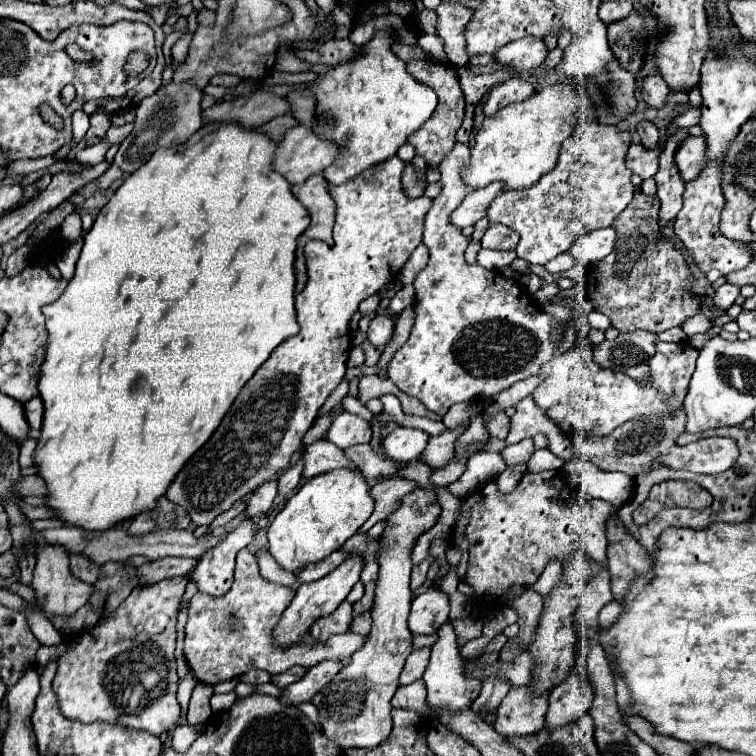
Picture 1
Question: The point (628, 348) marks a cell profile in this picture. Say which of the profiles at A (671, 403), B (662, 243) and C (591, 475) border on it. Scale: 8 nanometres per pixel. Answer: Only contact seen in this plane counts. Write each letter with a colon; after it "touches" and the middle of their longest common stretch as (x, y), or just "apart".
A: touches (621, 371)
B: touches (639, 329)
C: apart

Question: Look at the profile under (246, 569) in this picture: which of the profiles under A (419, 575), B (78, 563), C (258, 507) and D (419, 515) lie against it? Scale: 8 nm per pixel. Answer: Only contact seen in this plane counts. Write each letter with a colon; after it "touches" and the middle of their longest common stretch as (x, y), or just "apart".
A: apart
B: apart
C: apart
D: touches (357, 651)

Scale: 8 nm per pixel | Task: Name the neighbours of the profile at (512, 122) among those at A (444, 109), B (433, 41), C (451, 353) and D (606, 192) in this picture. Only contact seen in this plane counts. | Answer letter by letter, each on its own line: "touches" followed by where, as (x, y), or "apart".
A: apart
B: apart
C: touches (466, 194)
D: touches (545, 173)

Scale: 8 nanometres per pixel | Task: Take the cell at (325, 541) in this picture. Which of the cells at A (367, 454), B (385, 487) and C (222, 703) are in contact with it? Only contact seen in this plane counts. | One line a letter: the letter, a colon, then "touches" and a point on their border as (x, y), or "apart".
A: touches (361, 471)
B: touches (372, 510)
C: apart

